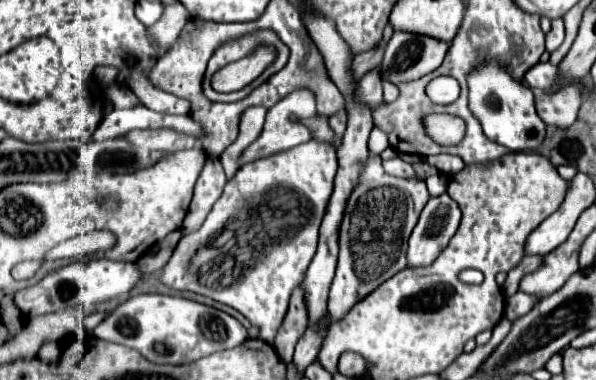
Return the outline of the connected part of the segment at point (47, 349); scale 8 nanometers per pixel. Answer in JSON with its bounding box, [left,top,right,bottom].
[38,341,60,361]

